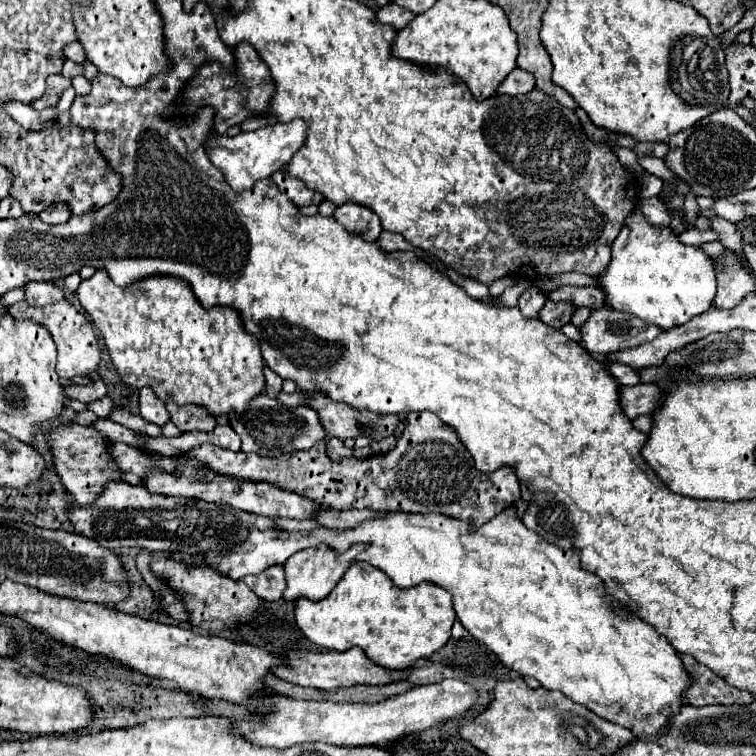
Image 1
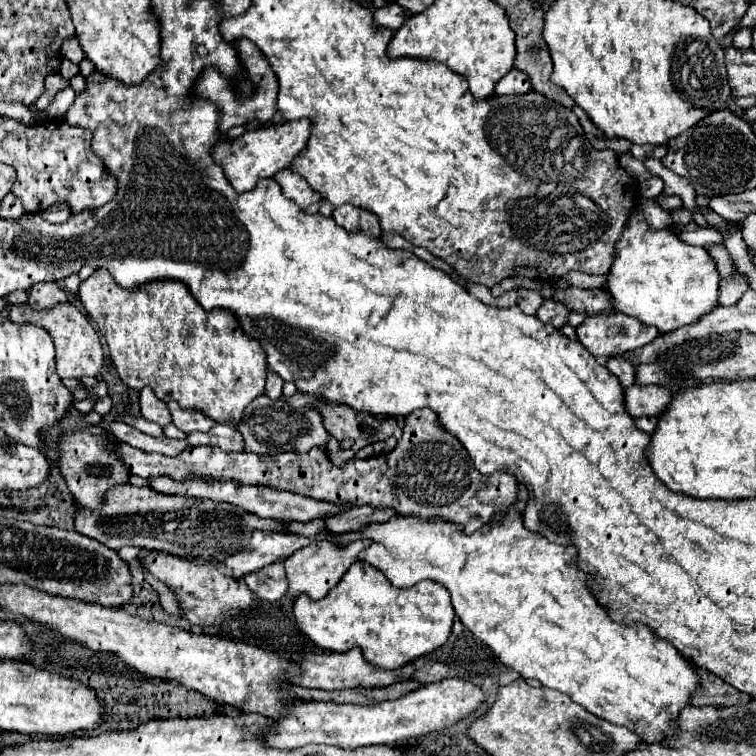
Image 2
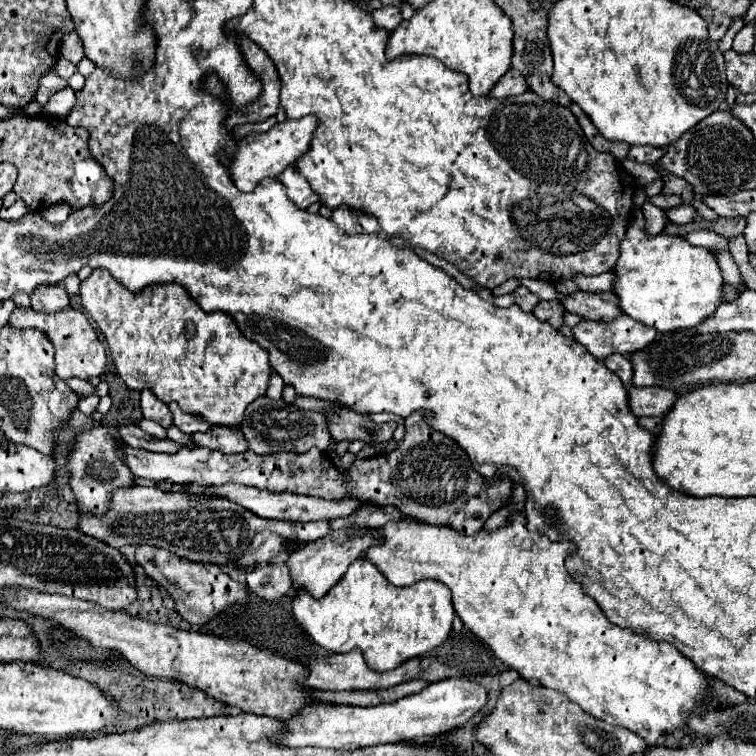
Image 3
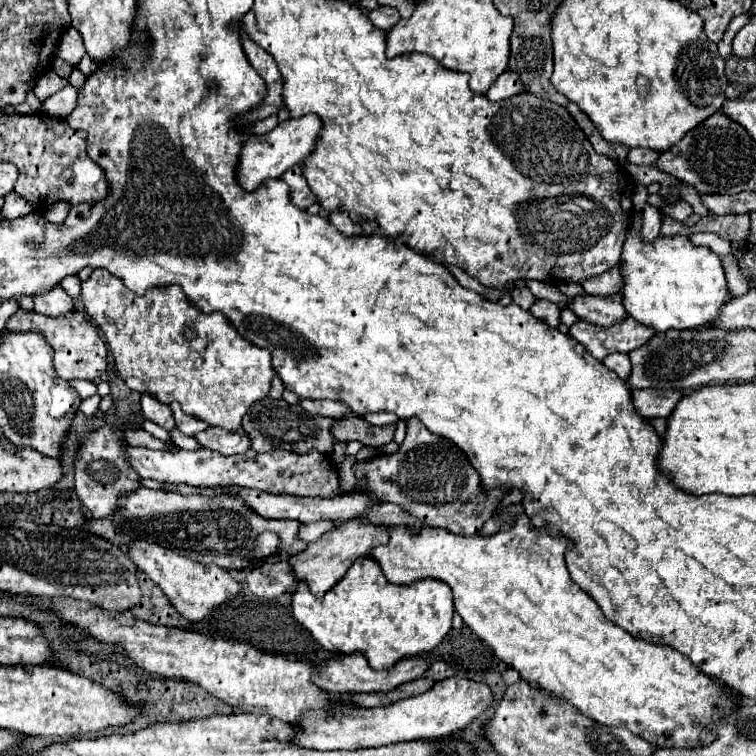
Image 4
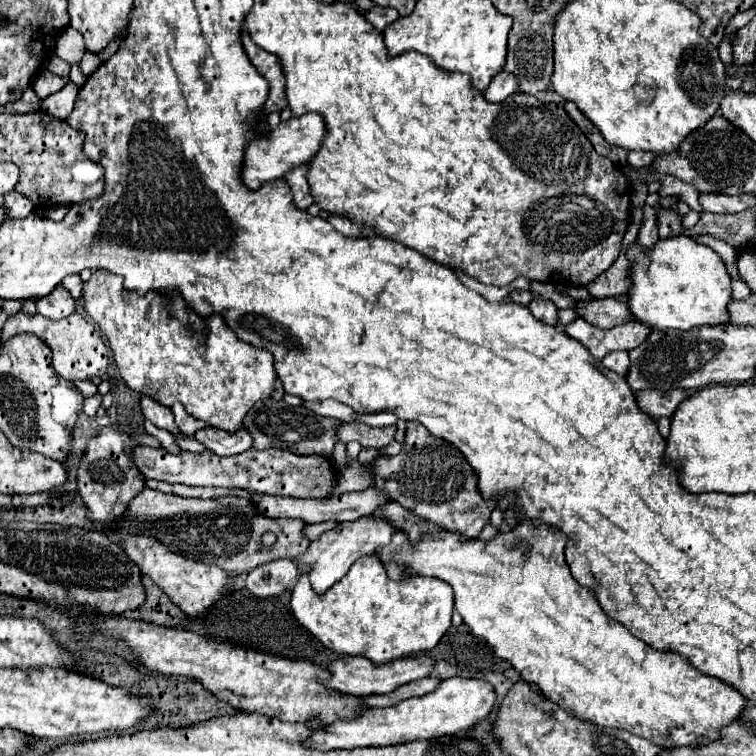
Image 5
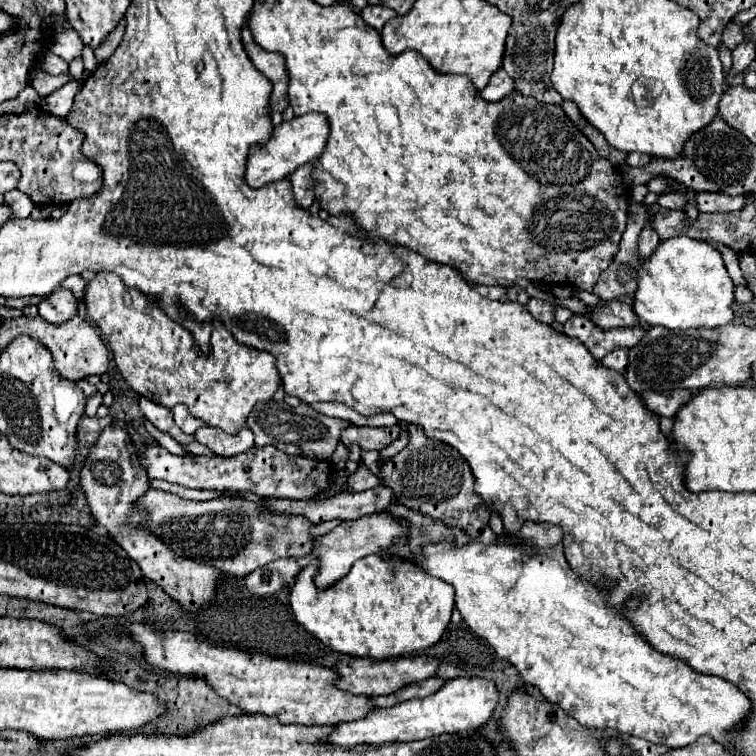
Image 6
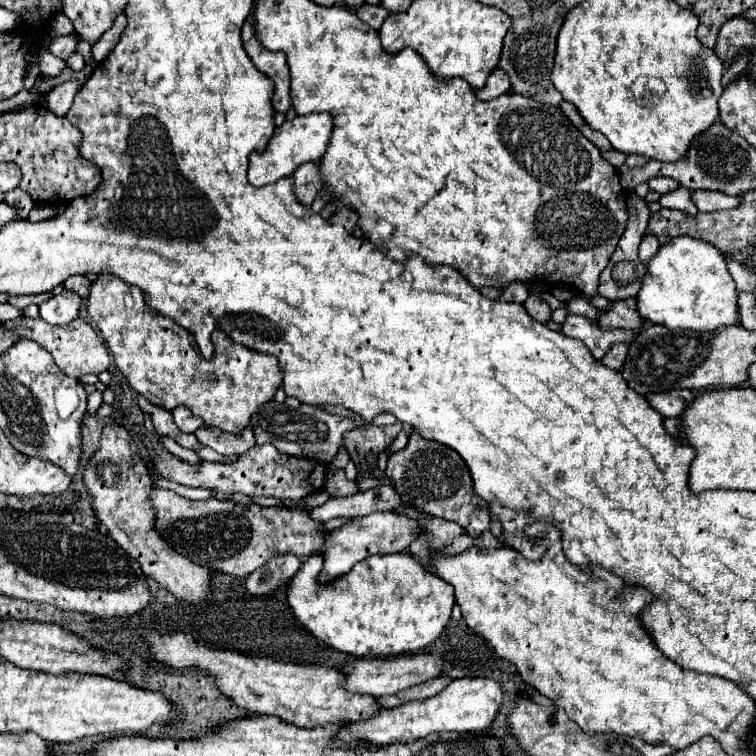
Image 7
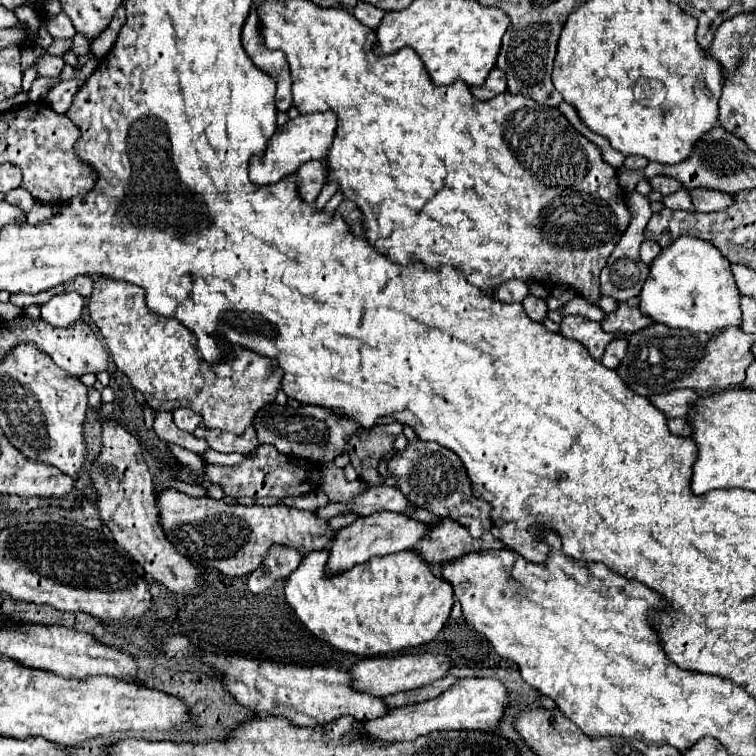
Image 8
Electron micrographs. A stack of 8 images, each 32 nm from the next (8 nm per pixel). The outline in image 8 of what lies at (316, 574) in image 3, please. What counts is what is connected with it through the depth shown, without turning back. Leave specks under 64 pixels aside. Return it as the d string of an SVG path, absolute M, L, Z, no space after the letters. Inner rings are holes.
M376 512L364 518L358 518L356 522L352 522L350 526L340 528L334 534L332 544L326 548L328 550L328 564L326 564L326 572L330 576L334 574L342 574L350 568L354 568L356 564L362 564L366 560L370 560L372 556L386 556L386 554L394 554L394 552L402 552L402 550L410 550L416 540L420 540L424 534L428 532L428 526L408 518L404 514L396 514L396 512Z

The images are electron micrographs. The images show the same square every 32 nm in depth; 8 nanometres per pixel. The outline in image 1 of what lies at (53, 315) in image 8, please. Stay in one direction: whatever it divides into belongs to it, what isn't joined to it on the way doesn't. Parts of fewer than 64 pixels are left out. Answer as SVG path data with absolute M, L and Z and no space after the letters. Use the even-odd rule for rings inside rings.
M30 282L24 286L24 294L28 304L32 306L44 306L64 300L64 292L52 282Z

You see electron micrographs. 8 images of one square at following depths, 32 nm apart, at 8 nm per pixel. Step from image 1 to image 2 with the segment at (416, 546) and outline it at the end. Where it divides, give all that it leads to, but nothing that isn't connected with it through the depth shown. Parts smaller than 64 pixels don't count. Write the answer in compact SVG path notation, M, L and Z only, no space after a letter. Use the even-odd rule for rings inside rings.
M508 508L508 512L494 522L484 524L474 534L466 536L460 524L450 520L426 520L420 516L402 516L396 514L386 522L366 524L358 530L332 534L322 532L316 538L304 538L298 534L280 534L266 536L266 532L252 532L252 538L246 548L230 554L222 566L230 568L236 578L258 572L276 560L286 560L300 548L306 548L314 542L330 540L336 546L346 546L354 540L372 540L358 558L382 570L388 580L398 588L410 588L422 580L432 580L448 588L452 594L452 604L456 616L462 624L498 656L498 660L516 670L522 678L536 678L542 686L560 690L568 694L576 704L588 712L604 718L612 724L626 726L638 734L644 742L660 742L672 736L676 718L682 708L688 704L688 692L696 688L696 676L688 672L684 656L672 648L664 639L658 639L652 630L644 624L616 624L606 608L590 594L590 576L576 566L574 548L548 542L538 532L530 532L522 524L518 510Z

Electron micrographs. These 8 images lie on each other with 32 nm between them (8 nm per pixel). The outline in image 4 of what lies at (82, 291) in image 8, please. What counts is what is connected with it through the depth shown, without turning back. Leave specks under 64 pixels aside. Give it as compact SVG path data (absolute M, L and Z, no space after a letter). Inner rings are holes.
M68 276L68 278L64 278L62 280L62 286L64 286L64 290L72 296L72 298L76 298L78 294L80 294L80 278L78 276Z

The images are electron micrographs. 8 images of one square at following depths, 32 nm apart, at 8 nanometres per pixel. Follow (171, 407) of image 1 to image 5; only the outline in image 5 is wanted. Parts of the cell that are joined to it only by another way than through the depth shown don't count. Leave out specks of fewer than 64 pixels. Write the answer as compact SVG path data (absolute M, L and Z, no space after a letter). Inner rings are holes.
M180 402L172 404L172 412L174 412L174 418L176 418L176 426L184 436L194 436L194 432L198 432L206 426L202 420L198 420L198 418L190 416L188 412L184 412L184 406Z

